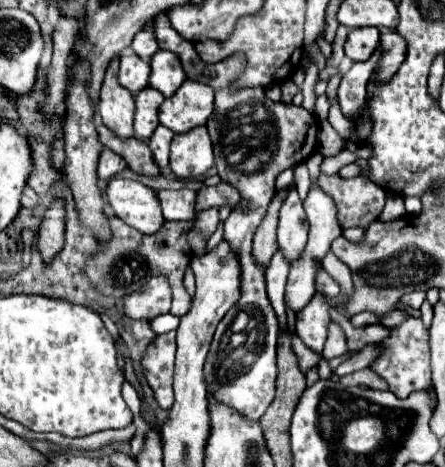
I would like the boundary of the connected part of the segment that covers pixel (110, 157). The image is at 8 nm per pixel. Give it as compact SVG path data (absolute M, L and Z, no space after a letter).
M103 148L101 156L99 156L99 164L97 164L97 178L99 180L107 180L119 172L123 172L127 168L127 164L123 162L121 156L117 156L113 150Z

